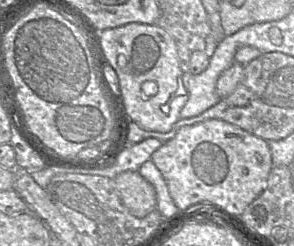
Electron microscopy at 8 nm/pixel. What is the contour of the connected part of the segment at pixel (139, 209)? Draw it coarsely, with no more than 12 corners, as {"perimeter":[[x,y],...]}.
{"perimeter":[[139,171],[113,179],[122,203],[143,218],[157,209],[155,188]]}

